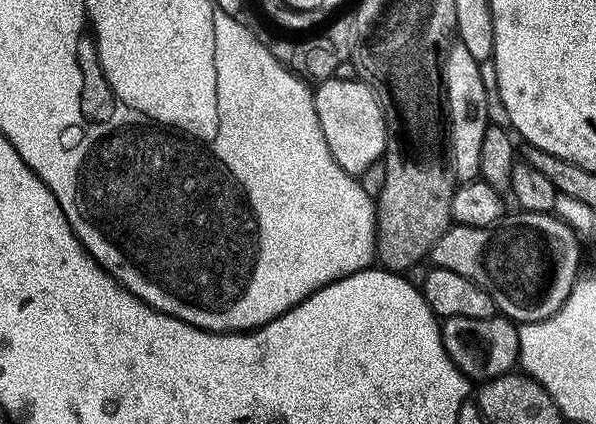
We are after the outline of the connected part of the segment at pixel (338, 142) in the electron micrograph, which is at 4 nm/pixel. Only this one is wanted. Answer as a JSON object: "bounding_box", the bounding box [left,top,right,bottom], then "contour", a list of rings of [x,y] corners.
{"bounding_box":[312,76,388,176],"contour":[[[337,76],[328,78],[315,87],[312,99],[318,112],[318,124],[322,128],[322,136],[326,136],[326,144],[330,148],[330,156],[350,175],[361,176],[372,165],[379,163],[388,148],[388,120],[384,116],[384,108],[380,105],[376,94],[365,82],[355,77]]]}

